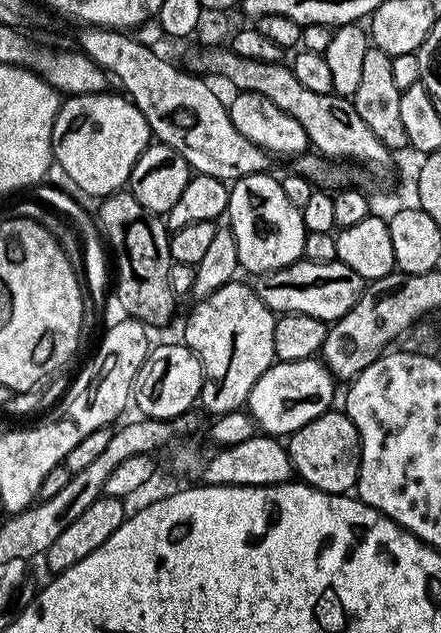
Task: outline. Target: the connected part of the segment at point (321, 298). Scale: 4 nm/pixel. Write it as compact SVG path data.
M300 260L280 270L258 275L254 279L253 285L255 295L269 309L280 315L304 314L330 324L351 310L353 305L351 282L353 283L353 275L350 268L343 262L336 260L317 264Z

